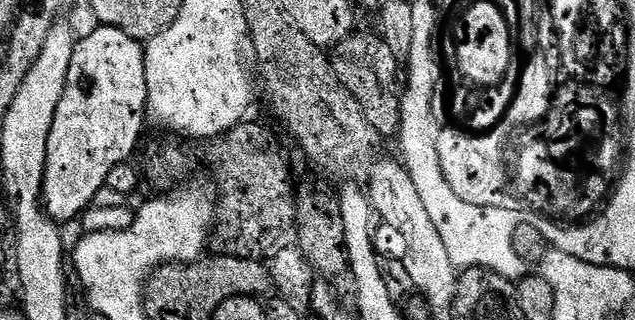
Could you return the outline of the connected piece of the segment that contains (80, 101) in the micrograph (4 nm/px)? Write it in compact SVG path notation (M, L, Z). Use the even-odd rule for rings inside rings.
M94 27L75 44L73 60L69 63L69 80L65 80L65 92L61 104L57 104L57 116L53 116L53 128L47 141L45 176L43 177L43 204L48 218L56 224L71 222L94 203L100 189L106 187L109 172L117 164L128 161L139 146L143 134L143 121L148 121L147 81L145 80L145 46L133 36L121 32L121 28Z

